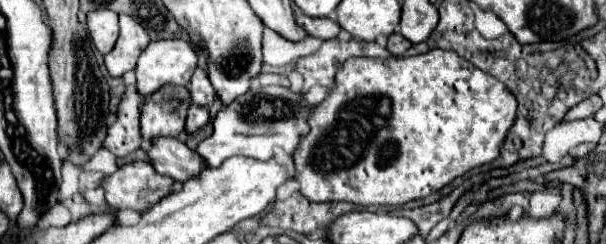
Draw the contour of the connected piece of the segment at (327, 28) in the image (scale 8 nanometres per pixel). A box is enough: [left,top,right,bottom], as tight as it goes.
[302,16,342,40]

